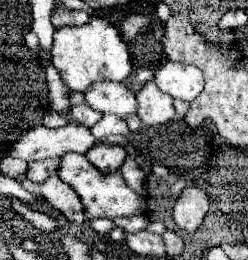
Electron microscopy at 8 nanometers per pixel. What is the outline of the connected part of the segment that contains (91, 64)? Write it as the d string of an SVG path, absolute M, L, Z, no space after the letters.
M91 18L85 26L59 28L53 36L51 62L59 70L63 84L67 84L71 92L87 92L97 80L123 82L131 72L127 44L123 42L119 30L111 26L105 18Z

